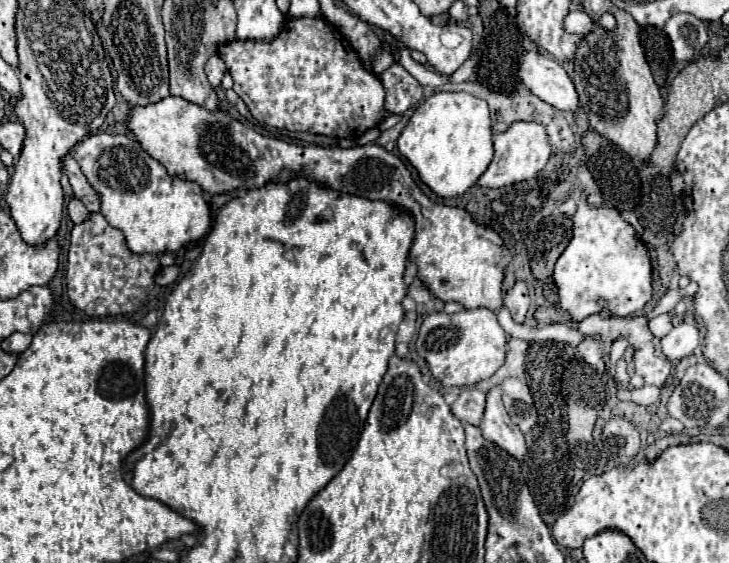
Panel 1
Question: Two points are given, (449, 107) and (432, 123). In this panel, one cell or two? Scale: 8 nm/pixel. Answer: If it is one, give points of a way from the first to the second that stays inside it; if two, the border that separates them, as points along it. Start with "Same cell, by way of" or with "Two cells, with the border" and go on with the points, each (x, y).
Same cell, by way of (438, 114)

